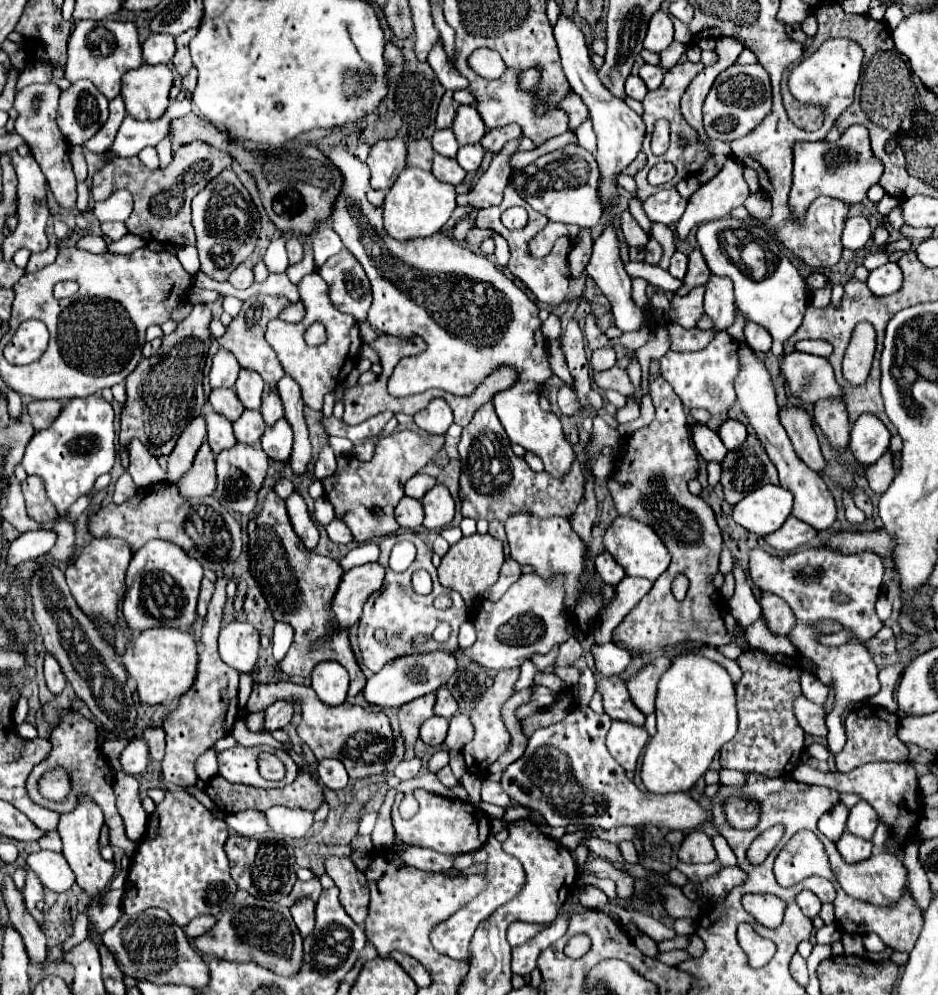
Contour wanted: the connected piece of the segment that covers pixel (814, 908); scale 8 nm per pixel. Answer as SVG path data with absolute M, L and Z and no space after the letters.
M803 890L803 896L797 896L797 904L799 904L799 908L803 910L803 914L807 916L807 918L815 918L815 916L819 916L819 912L821 912L821 902L819 902L819 898L813 894L813 892L809 892L809 890Z

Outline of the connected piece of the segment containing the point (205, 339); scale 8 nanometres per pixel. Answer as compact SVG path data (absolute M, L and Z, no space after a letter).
M201 304L193 306L189 316L179 322L177 330L169 336L163 336L161 348L149 360L143 360L133 374L127 376L127 400L121 412L119 432L123 464L129 464L127 446L131 444L131 440L141 440L157 458L169 456L177 442L177 434L181 434L187 424L187 418L203 412L205 396L201 382L211 338L209 322L211 310Z

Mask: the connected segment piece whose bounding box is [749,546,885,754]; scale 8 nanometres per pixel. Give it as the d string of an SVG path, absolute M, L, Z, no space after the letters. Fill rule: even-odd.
M761 548L751 550L749 558L749 580L759 588L781 596L795 614L795 626L787 634L789 642L797 648L797 652L811 662L811 672L827 684L835 694L835 704L827 714L827 742L831 754L837 754L845 746L845 730L841 724L841 716L845 714L851 702L863 702L879 692L877 680L877 666L873 656L869 654L864 643L877 634L883 622L875 614L875 602L881 594L885 566L877 554L839 554L829 548L807 548L789 556L773 556ZM835 592L845 592L851 602L849 604L833 604L831 596ZM819 622L839 622L843 630L851 632L849 642L844 645L825 646L819 642L821 630L817 628Z

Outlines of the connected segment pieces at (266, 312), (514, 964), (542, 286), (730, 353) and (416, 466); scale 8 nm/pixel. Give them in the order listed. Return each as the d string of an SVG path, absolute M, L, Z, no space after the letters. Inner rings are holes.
M259 296L255 300L245 300L241 312L237 318L233 318L233 322L227 326L227 332L223 338L219 338L219 344L233 352L235 358L239 360L239 364L247 370L255 370L261 374L261 378L269 384L269 386L275 386L275 382L283 376L283 368L281 364L277 362L277 356L273 352L273 348L265 342L263 334L265 334L265 326L271 318L277 318L277 314L289 304L287 298L283 296Z
M561 916L553 924L549 924L541 932L537 932L533 938L529 938L523 946L515 946L513 948L513 960L511 960L511 972L521 974L521 976L529 974L535 968L537 956L545 948L555 944L567 932L567 922L569 922L569 916Z
M507 186L507 188L505 188L503 202L501 202L499 206L493 206L493 208L483 208L483 210L477 214L475 224L477 224L477 228L491 228L491 230L499 232L499 234L509 242L511 260L509 260L509 266L507 266L507 268L509 268L509 272L511 272L515 278L519 278L519 280L535 294L537 300L541 300L541 302L545 302L545 304L551 304L551 306L559 306L559 304L563 304L563 302L567 300L567 288L569 288L569 278L571 278L567 254L569 254L569 250L571 250L571 240L569 240L569 238L559 238L559 240L555 242L551 254L547 254L545 258L531 258L531 256L529 256L529 250L527 250L529 240L538 233L538 229L544 228L548 221L549 219L546 216L535 212L529 204L525 204L525 202L521 200L521 196L519 196L511 186ZM511 206L523 206L528 213L528 222L523 230L507 230L507 228L501 224L501 220L499 220L501 212L507 210L507 208L511 208Z
M717 332L707 348L699 352L673 352L669 350L661 360L661 376L673 386L675 394L687 408L705 408L711 412L709 428L717 430L727 420L727 410L735 402L735 378L739 374L739 344L727 332Z
M399 430L391 434L389 440L377 442L375 456L369 462L361 462L355 456L337 460L337 470L321 482L325 488L325 496L335 508L335 518L347 524L355 544L371 542L375 538L393 534L399 528L393 510L403 498L405 482L419 470L423 470L429 462L433 462L443 444L445 436L421 436L417 430Z

